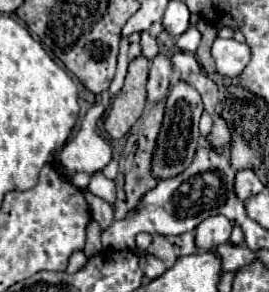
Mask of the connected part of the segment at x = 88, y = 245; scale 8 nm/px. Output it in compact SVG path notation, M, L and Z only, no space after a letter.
M91 220L89 226L87 226L87 242L85 242L83 252L87 256L93 256L93 254L97 254L101 250L103 250L101 248L101 226L99 226L97 220Z

